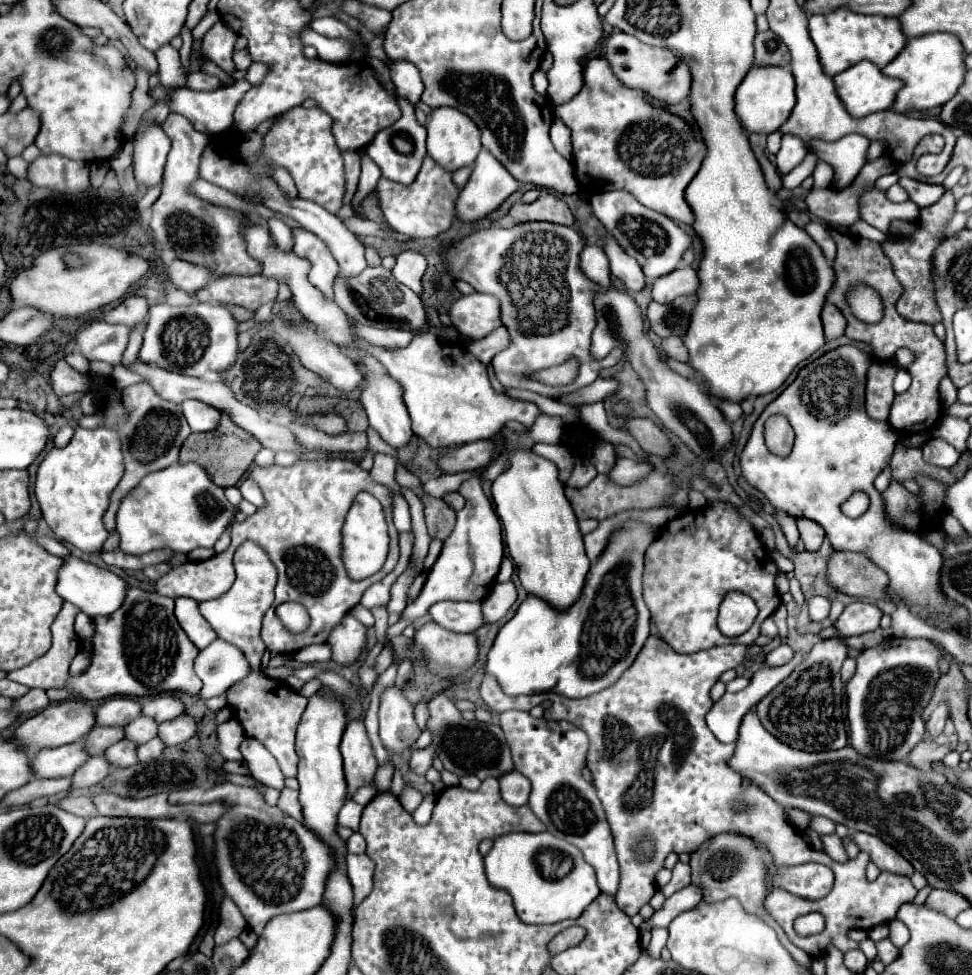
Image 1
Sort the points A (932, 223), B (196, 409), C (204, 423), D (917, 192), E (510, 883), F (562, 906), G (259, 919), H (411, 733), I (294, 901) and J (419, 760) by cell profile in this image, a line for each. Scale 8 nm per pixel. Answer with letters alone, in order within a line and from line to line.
A
B C
D
E F
G I
H
J

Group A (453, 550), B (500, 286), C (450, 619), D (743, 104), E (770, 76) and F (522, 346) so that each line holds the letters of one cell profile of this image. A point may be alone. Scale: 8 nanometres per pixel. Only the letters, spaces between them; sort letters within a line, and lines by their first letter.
A
B F
C
D E

